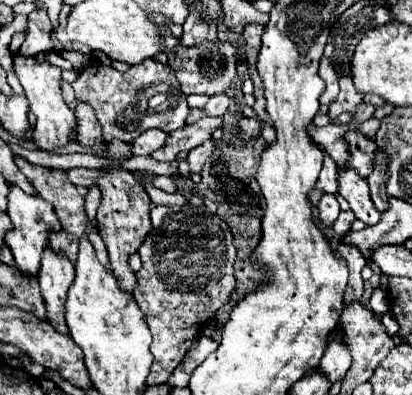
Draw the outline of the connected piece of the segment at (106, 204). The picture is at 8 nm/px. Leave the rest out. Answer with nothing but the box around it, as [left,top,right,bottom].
[97,167,151,293]

